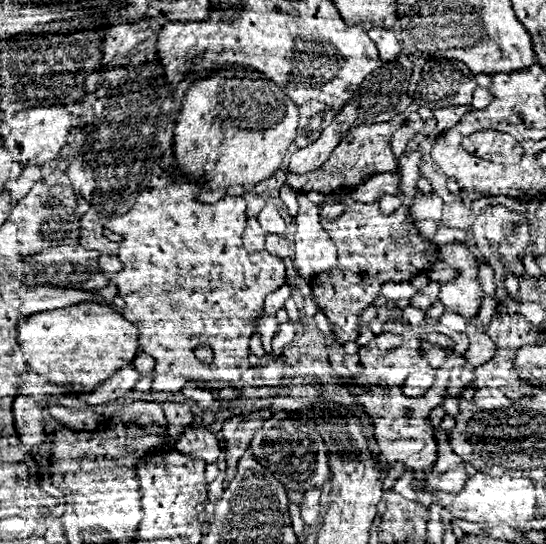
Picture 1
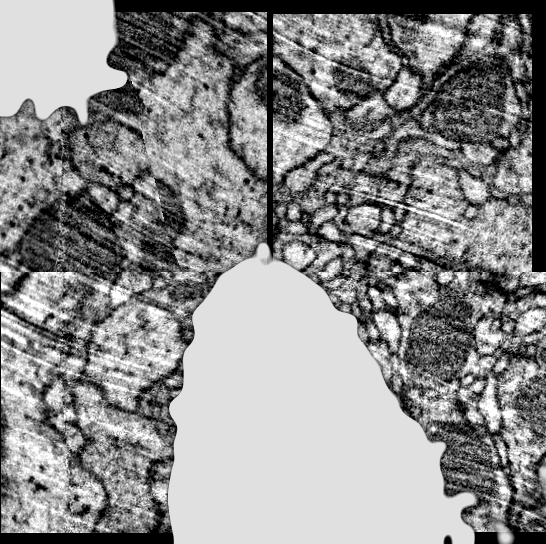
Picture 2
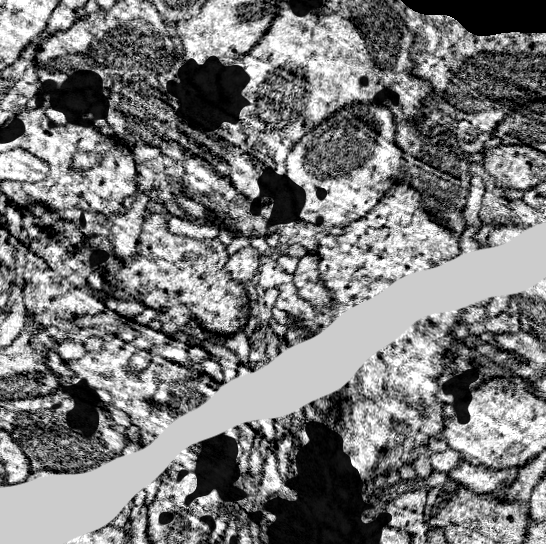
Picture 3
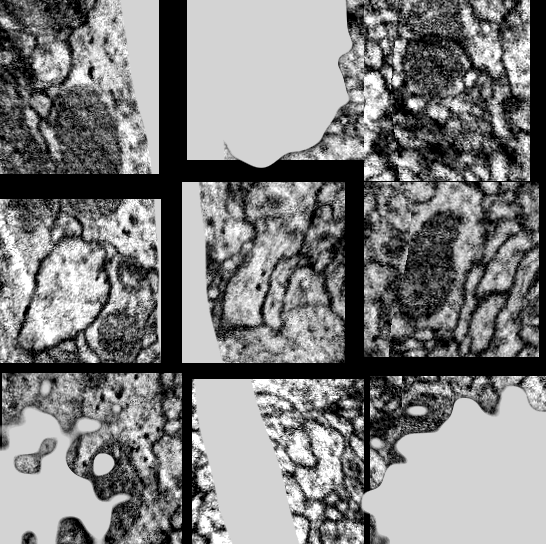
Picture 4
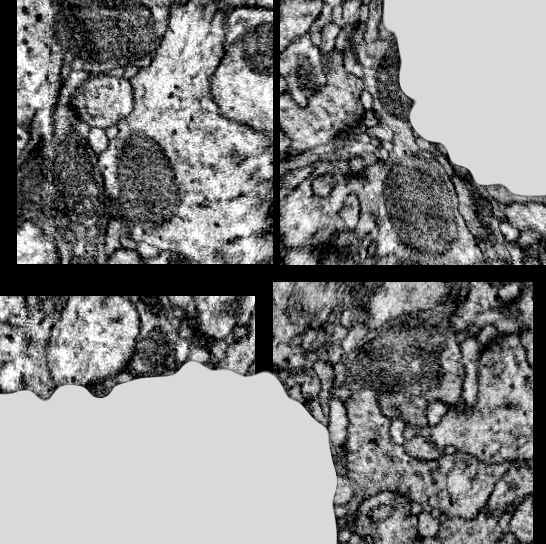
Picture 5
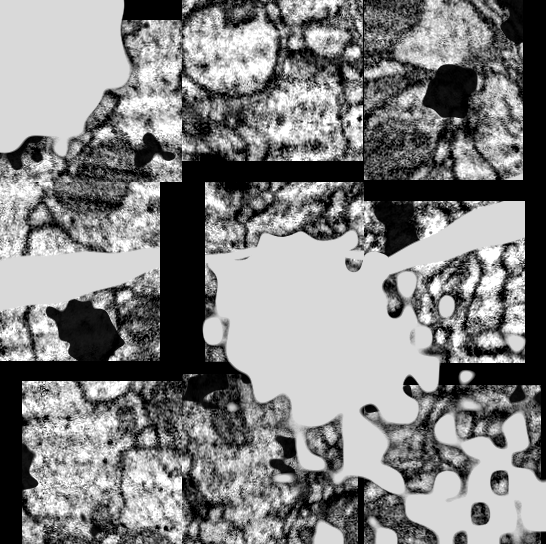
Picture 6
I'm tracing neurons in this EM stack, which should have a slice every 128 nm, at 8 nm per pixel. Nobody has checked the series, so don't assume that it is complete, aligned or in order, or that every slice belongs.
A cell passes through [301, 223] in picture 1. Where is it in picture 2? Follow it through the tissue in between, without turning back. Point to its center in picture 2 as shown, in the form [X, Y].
[364, 217]

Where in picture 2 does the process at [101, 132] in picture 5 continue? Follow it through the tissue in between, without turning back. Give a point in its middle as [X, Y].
[107, 200]

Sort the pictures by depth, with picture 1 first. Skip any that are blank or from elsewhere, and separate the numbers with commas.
1, 3, 2, 5, 4, 6

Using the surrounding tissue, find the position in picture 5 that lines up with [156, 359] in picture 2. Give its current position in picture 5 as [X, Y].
[115, 359]

